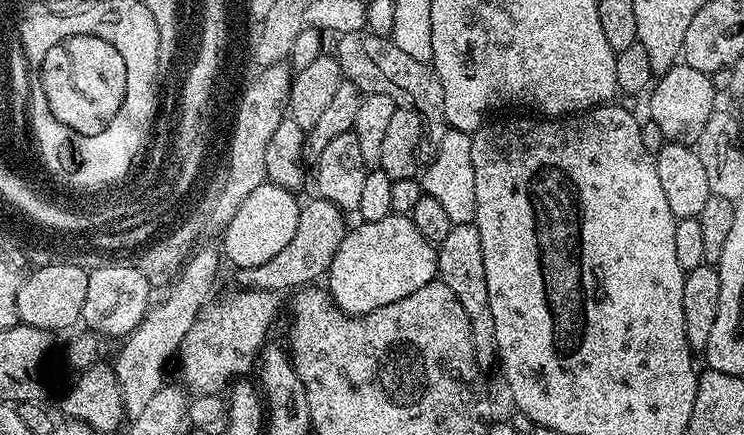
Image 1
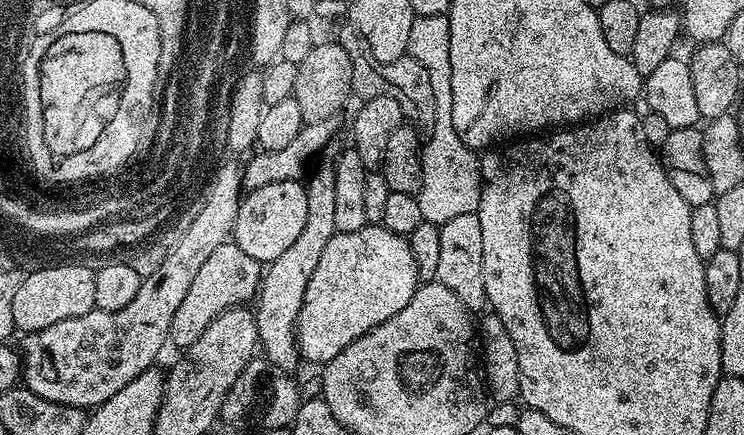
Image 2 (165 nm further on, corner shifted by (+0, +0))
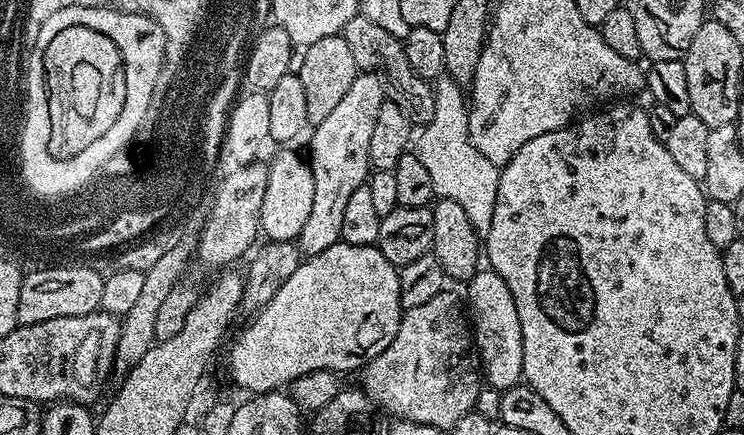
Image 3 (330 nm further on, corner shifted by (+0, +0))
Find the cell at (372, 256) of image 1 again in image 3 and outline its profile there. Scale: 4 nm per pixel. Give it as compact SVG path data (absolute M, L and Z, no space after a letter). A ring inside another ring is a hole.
M335 244L330 250L322 250L322 254L301 259L297 270L282 283L274 298L249 319L252 321L228 354L228 376L248 394L259 394L283 389L312 371L344 374L355 368L363 369L394 342L401 315L397 265L386 262L379 248L373 245Z

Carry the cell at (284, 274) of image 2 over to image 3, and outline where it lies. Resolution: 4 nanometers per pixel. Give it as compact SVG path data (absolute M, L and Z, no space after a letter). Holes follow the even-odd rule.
M361 71L354 78L350 90L338 102L338 107L321 124L311 129L312 177L314 178L314 202L310 205L310 215L302 234L298 237L298 247L305 257L322 254L330 246L341 243L342 217L346 211L346 201L354 195L354 190L365 187L370 175L368 155L370 137L374 134L374 121L378 110L382 110L386 99L386 85L375 72Z

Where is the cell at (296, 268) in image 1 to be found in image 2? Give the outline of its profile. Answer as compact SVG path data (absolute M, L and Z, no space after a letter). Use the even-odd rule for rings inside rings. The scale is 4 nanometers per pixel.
M234 242L218 246L218 250L214 250L214 254L210 254L210 258L206 258L206 263L198 269L190 290L186 290L186 298L182 298L182 303L170 322L168 338L171 347L185 350L202 337L202 332L214 322L216 316L247 305L260 287L261 275L261 261L250 258L246 250L242 250Z

